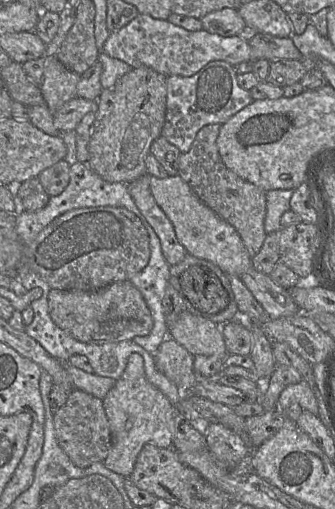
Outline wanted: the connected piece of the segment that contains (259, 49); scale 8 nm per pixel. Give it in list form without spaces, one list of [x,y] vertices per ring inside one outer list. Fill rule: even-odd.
[[[257,33],[248,43],[252,50],[250,61],[266,59],[273,62],[277,60],[301,60],[303,58],[290,37],[280,38]]]

